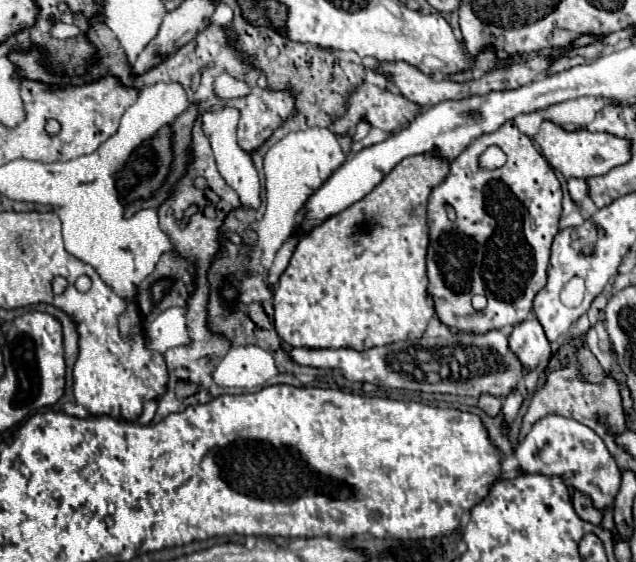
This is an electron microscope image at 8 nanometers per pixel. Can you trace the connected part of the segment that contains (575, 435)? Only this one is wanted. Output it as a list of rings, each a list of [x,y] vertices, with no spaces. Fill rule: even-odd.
[[[546,416],[532,426],[528,436],[514,450],[514,456],[518,458],[522,474],[558,476],[566,486],[588,496],[598,512],[614,508],[614,500],[620,490],[620,468],[606,450],[602,438],[588,426],[562,416]]]

